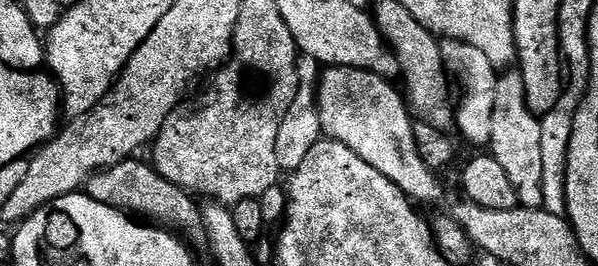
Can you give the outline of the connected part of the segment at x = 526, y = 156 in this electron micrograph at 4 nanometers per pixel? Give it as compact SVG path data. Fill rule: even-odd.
M502 73L497 79L495 88L495 108L491 108L491 140L487 147L488 153L499 160L499 165L503 167L503 172L507 172L507 180L511 180L511 188L515 188L515 196L522 206L544 207L543 200L543 147L539 144L543 140L541 131L541 118L532 114L525 106L525 89L520 73Z

